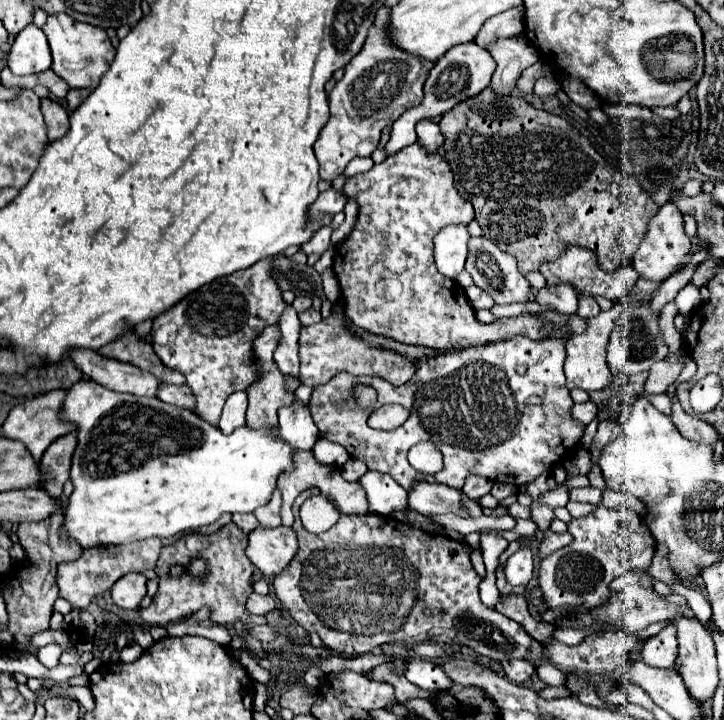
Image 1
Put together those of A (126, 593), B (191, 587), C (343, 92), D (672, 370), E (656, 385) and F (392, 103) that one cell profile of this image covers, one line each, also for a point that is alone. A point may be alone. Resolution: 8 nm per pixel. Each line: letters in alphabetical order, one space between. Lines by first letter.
A
B
C F
D E

